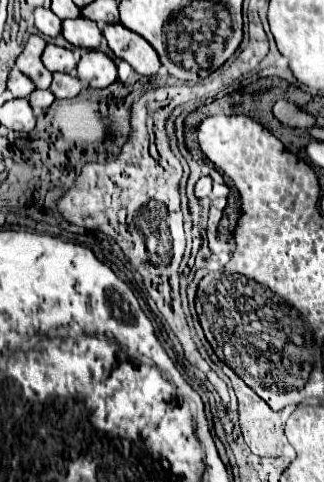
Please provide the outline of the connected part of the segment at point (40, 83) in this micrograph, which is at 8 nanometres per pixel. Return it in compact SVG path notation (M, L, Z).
M30 36L22 54L16 58L16 68L24 72L36 84L36 88L48 88L52 82L52 72L46 70L46 66L40 60L44 46L46 40L42 36Z

